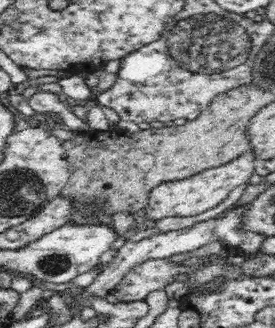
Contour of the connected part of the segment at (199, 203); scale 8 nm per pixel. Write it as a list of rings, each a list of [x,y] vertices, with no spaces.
[[[247,151],[223,166],[201,171],[189,178],[161,183],[150,191],[145,215],[153,222],[165,219],[165,217],[197,217],[209,209],[217,207],[219,203],[225,201],[230,191],[238,185],[246,183],[249,177],[255,173],[257,164],[258,161],[255,160],[253,153]]]

